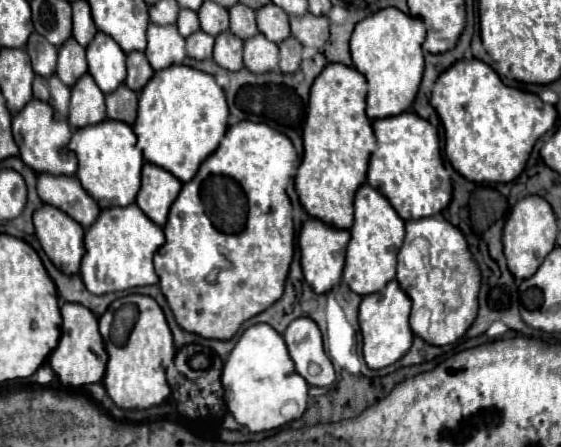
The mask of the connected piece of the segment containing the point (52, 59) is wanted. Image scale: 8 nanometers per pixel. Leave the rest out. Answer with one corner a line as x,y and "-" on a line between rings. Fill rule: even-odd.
33,33
25,45
29,57
31,57
31,65
33,71
41,77
51,77
55,73
55,63
57,63
57,49
45,41
45,37

